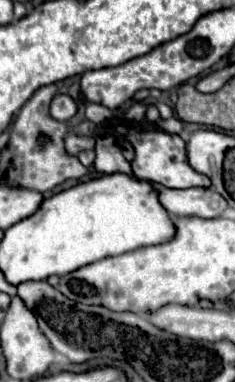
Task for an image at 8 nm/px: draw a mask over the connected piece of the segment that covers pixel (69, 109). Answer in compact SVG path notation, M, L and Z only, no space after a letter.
M56 95L56 99L52 101L52 117L58 119L58 121L68 121L76 115L78 111L78 105L74 103L74 99L70 95Z

